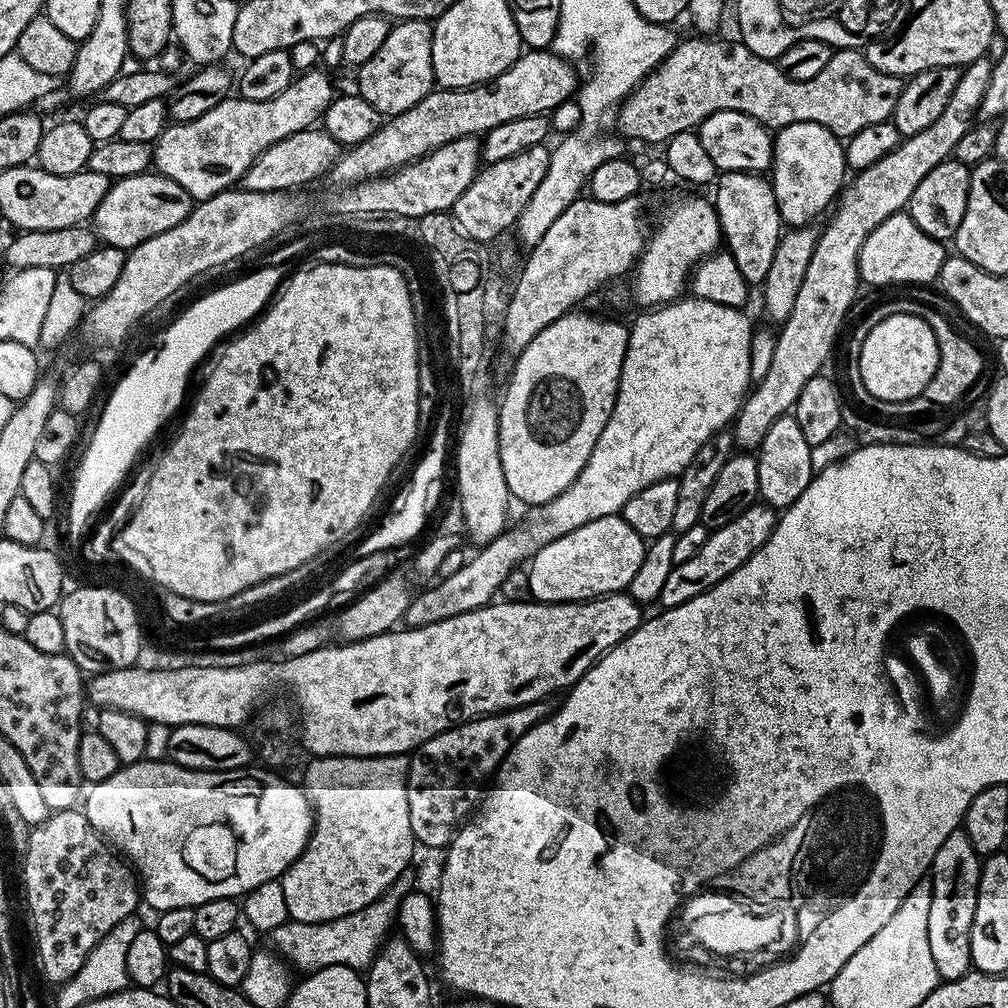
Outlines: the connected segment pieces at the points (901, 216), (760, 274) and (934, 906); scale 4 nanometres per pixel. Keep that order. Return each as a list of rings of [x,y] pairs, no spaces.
[[[907,211],[895,212],[872,231],[866,242],[862,242],[858,258],[861,281],[876,288],[884,288],[887,284],[928,284],[931,280],[933,283],[944,265],[944,248],[941,241],[923,232]]]
[[[725,172],[715,181],[715,188],[714,207],[720,220],[723,247],[734,258],[748,285],[763,285],[782,235],[782,221],[772,181],[755,172]]]
[[[962,830],[954,831],[942,846],[938,846],[938,854],[934,854],[930,869],[932,881],[932,897],[930,898],[930,914],[928,915],[928,937],[930,938],[930,955],[934,957],[934,966],[938,970],[941,981],[947,982],[962,978],[972,968],[972,951],[970,950],[970,930],[974,922],[974,906],[978,902],[978,882],[980,881],[980,865],[982,857],[974,850],[970,838]]]

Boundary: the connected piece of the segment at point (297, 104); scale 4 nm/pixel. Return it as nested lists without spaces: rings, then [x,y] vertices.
[[[317,66],[299,73],[282,94],[266,98],[266,102],[229,98],[218,102],[214,110],[206,110],[202,118],[185,124],[169,123],[154,143],[155,171],[178,182],[196,202],[239,185],[262,150],[323,121],[325,110],[332,105],[334,91],[331,78],[322,69]]]

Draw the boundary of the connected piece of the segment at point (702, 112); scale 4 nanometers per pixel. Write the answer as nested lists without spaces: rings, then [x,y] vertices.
[[[700,34],[693,35],[693,37],[693,40],[681,39],[676,43],[672,53],[667,56],[665,60],[660,63],[660,65],[656,67],[630,95],[628,95],[623,104],[620,105],[614,116],[614,124],[616,120],[617,126],[620,127],[620,129],[618,129],[619,135],[623,137],[625,141],[641,140],[644,144],[657,144],[657,146],[663,146],[668,143],[670,138],[674,138],[674,134],[682,134],[683,132],[691,132],[699,129],[702,121],[706,118],[710,118],[710,114],[721,112],[722,110],[738,110],[742,114],[754,118],[759,124],[764,125],[764,127],[769,130],[779,130],[786,126],[790,126],[794,122],[814,122],[818,126],[826,126],[826,130],[830,130],[836,136],[847,138],[854,134],[858,134],[858,130],[866,130],[866,126],[874,126],[883,120],[891,121],[892,115],[894,114],[894,106],[898,106],[898,96],[902,94],[902,90],[904,89],[904,80],[901,79],[901,77],[891,76],[882,70],[878,70],[874,66],[870,66],[870,62],[864,56],[863,51],[855,48],[841,48],[833,51],[830,62],[826,62],[826,67],[814,78],[810,78],[809,80],[792,80],[780,69],[779,63],[771,60],[763,60],[758,54],[751,52],[751,50],[749,50],[749,48],[747,48],[747,46],[739,39],[712,40],[716,38],[705,38]]]

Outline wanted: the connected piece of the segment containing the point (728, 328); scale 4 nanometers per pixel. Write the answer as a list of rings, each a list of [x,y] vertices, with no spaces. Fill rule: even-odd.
[[[681,298],[639,314],[641,316],[630,324],[628,349],[622,362],[616,405],[606,422],[606,430],[602,430],[598,442],[594,442],[594,450],[586,466],[582,466],[576,481],[557,500],[533,507],[529,511],[532,513],[517,528],[509,527],[498,538],[477,547],[476,553],[467,557],[458,574],[443,577],[439,582],[425,587],[428,588],[425,592],[417,591],[408,603],[404,615],[403,623],[407,627],[421,628],[424,624],[454,618],[454,614],[493,603],[506,576],[515,568],[521,567],[539,548],[554,542],[554,538],[562,538],[562,534],[578,530],[578,526],[586,526],[586,522],[594,522],[594,518],[623,513],[626,502],[630,502],[630,498],[634,498],[638,490],[646,490],[646,486],[659,480],[679,477],[686,466],[690,466],[690,458],[698,454],[698,446],[702,446],[711,436],[727,429],[735,421],[744,397],[750,391],[751,381],[751,338],[754,324],[743,316],[745,313],[739,308],[722,306],[718,302]]]

